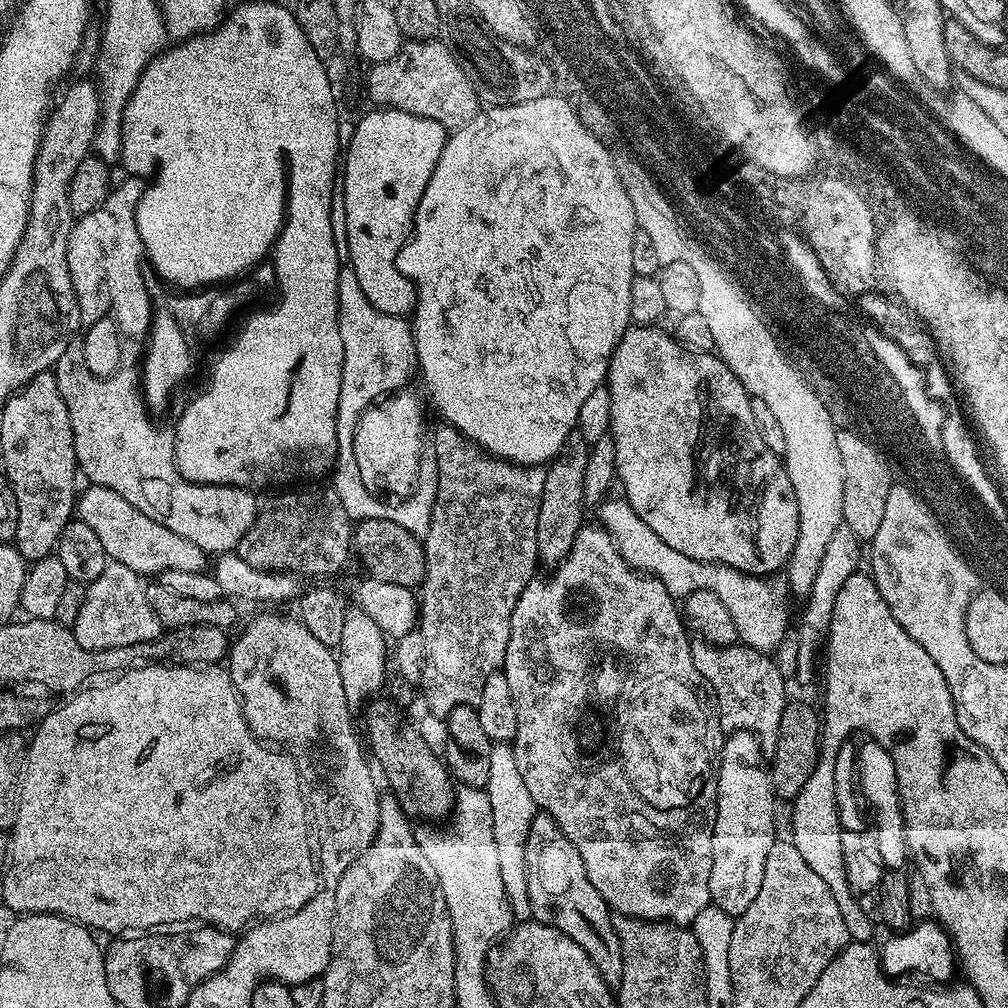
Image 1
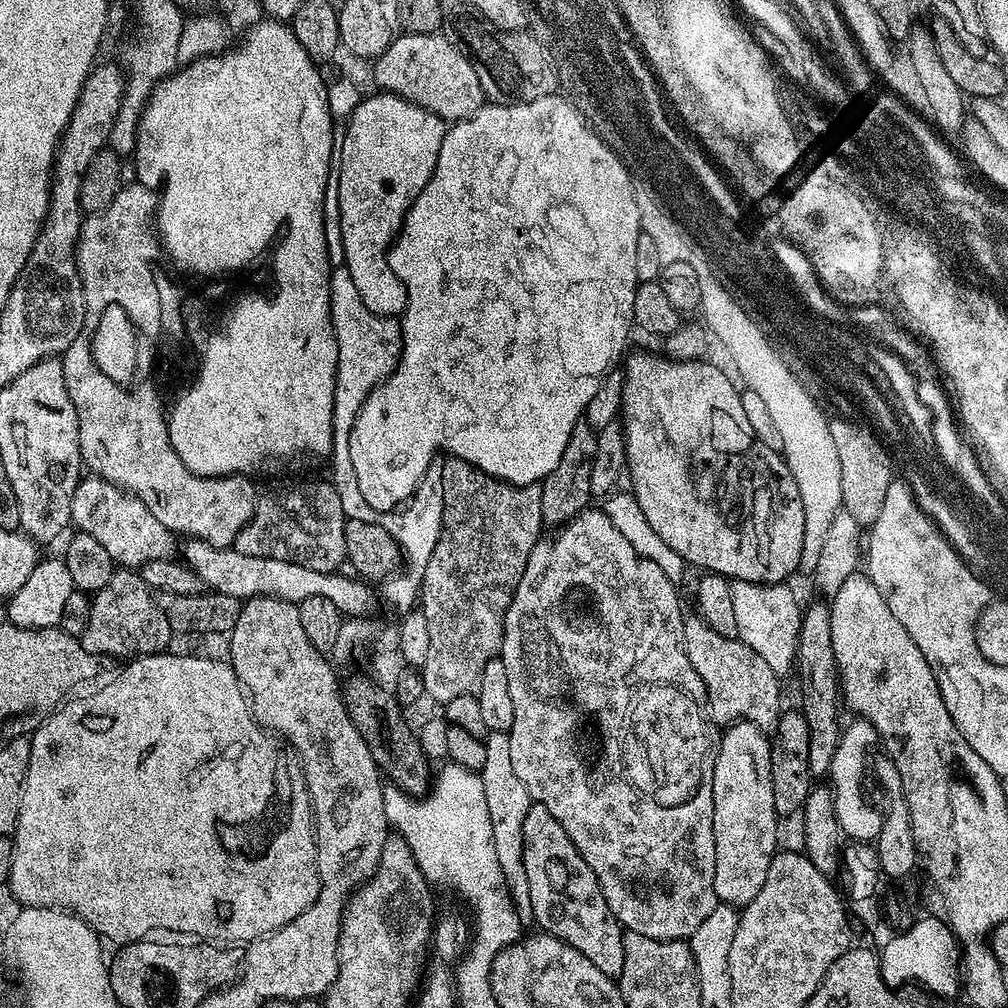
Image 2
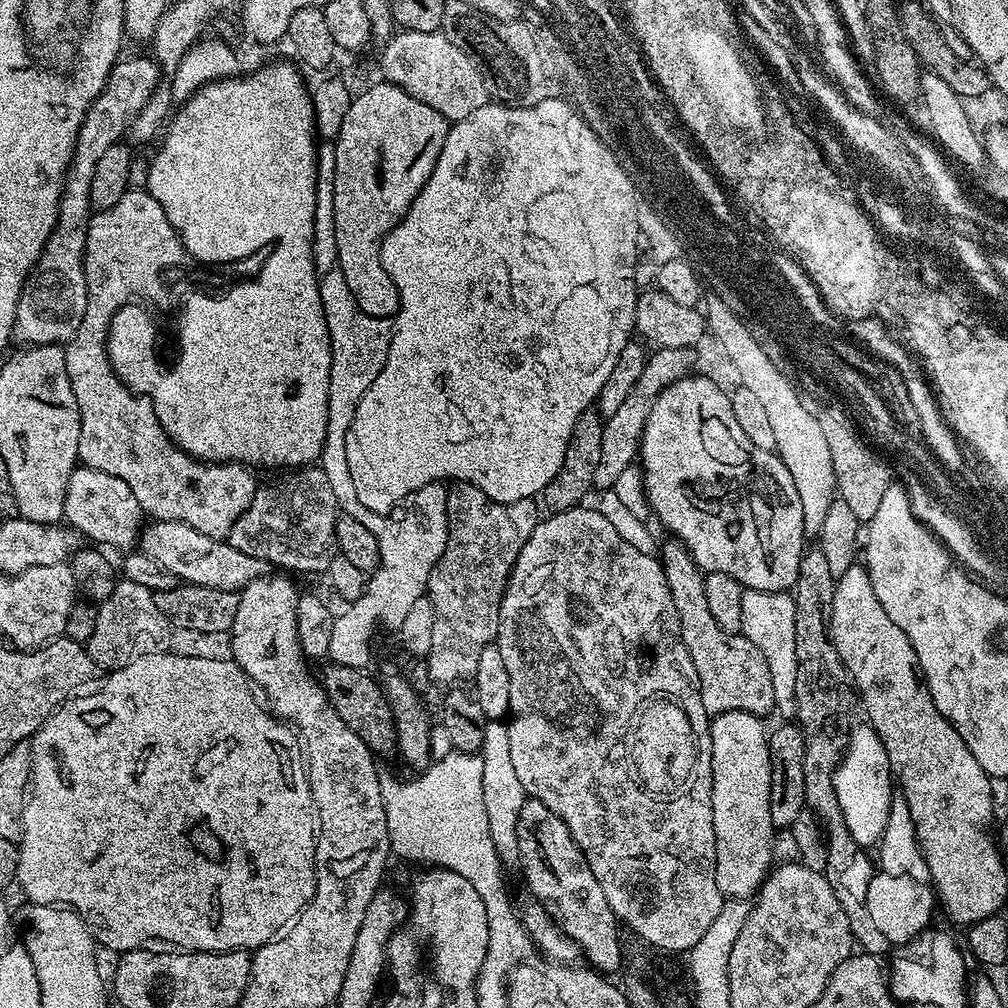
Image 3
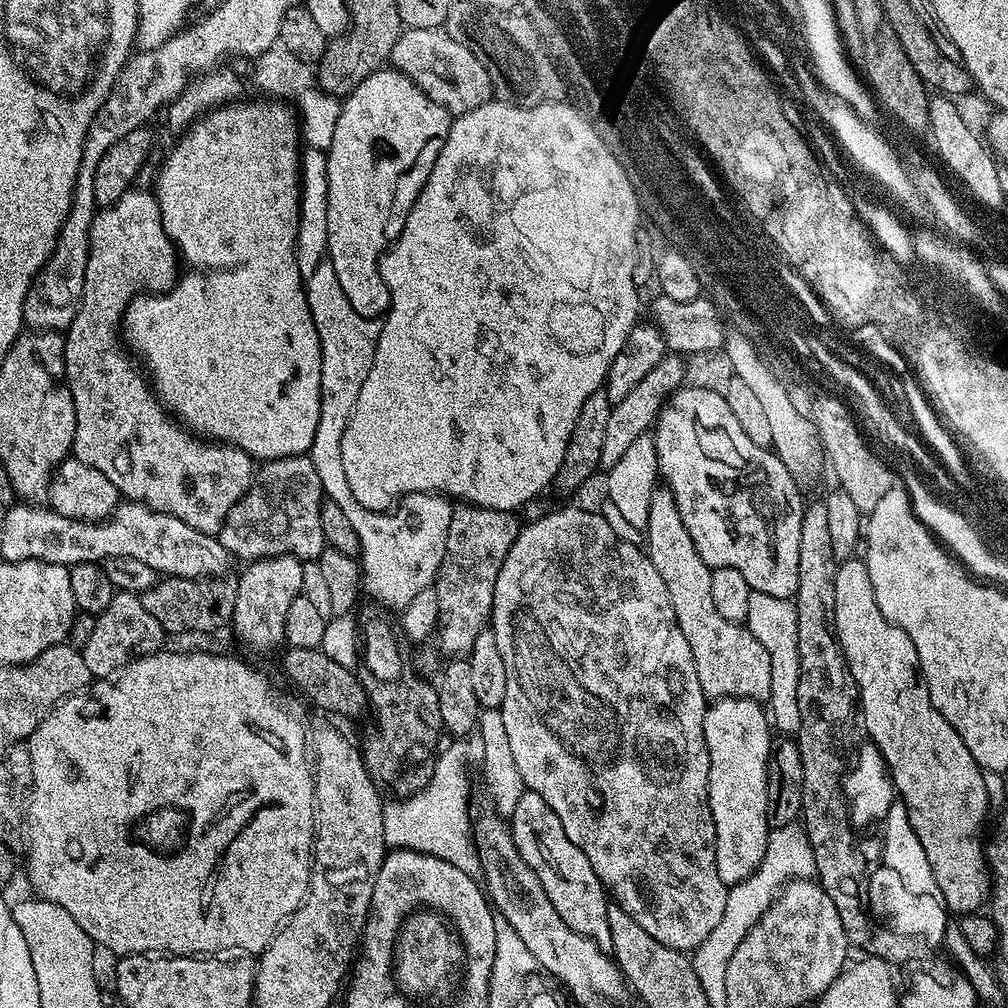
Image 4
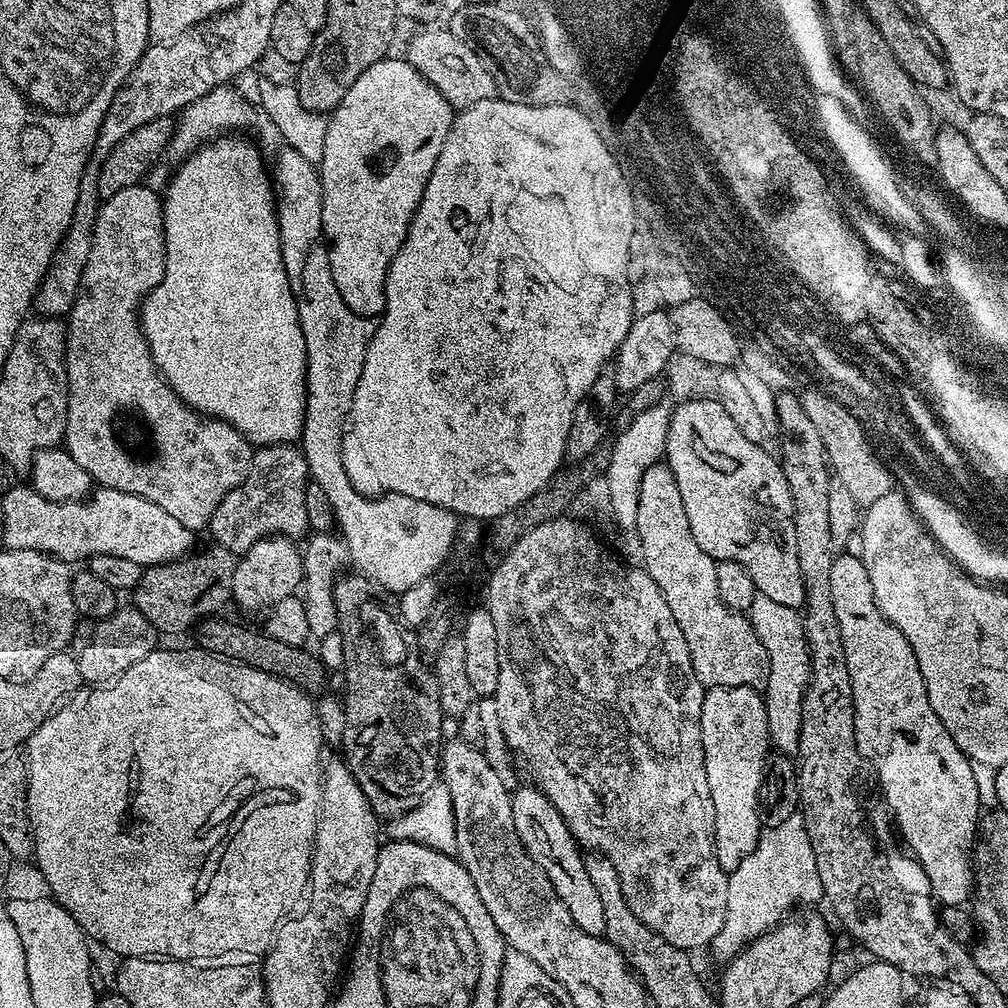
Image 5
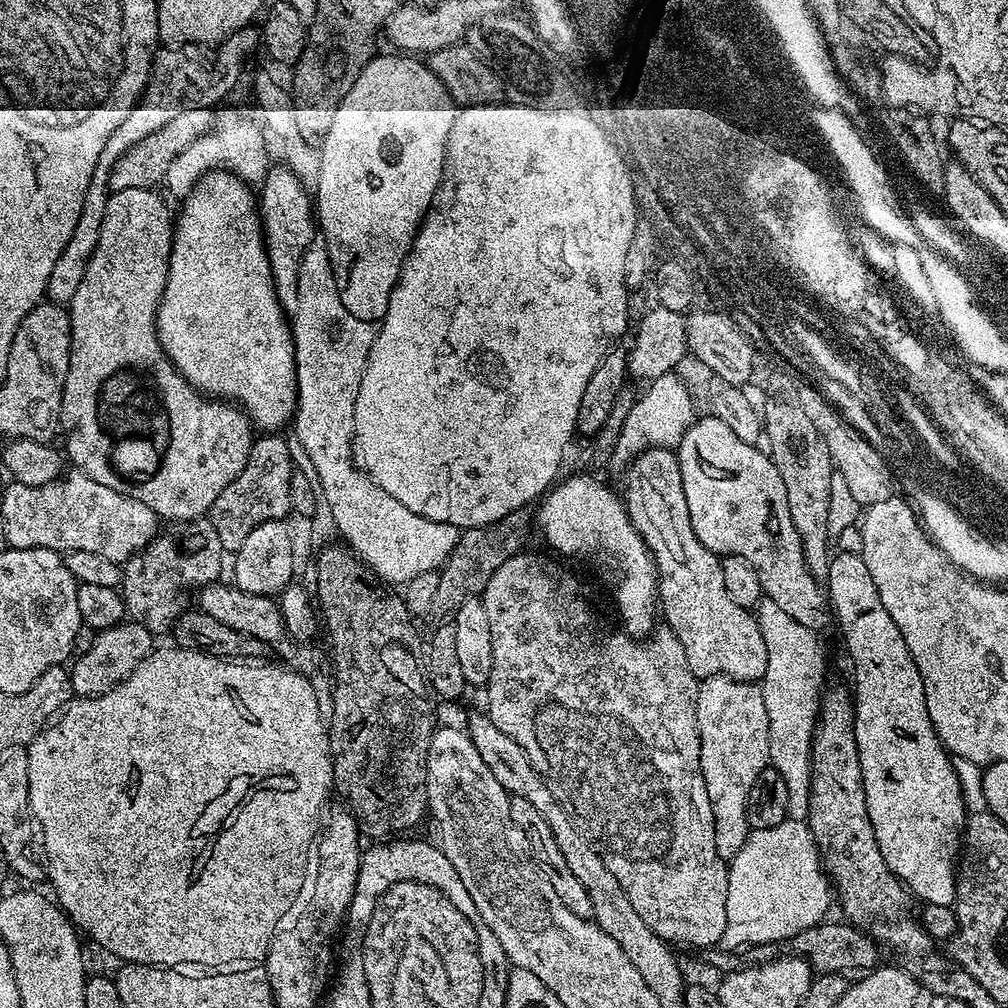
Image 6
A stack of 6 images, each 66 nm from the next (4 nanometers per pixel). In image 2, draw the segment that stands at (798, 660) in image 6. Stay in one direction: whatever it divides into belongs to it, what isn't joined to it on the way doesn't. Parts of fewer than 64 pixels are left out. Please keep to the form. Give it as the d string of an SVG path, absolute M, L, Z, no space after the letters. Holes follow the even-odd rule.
M732 580L732 597L734 598L734 614L738 630L736 636L754 654L759 654L781 678L793 675L796 663L796 647L800 633L802 604L796 601L796 592L791 583L755 584L745 580Z

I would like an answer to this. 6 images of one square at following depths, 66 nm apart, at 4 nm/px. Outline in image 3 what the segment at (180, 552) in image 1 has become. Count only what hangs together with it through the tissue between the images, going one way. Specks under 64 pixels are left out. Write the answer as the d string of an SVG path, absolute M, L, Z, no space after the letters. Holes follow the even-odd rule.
M77 466L72 471L70 482L66 486L64 520L81 537L89 536L92 539L89 541L100 546L109 544L112 548L128 550L137 543L141 535L140 519L142 519L142 513L138 498L134 498L130 486L126 486L122 478L114 478L114 474L106 474L102 470L83 466Z

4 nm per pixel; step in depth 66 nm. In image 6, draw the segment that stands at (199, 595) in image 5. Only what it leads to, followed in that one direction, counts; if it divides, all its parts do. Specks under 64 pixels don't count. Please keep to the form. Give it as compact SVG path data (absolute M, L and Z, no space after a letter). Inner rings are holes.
M201 518L190 520L179 525L180 532L168 532L157 535L156 539L144 547L141 552L123 561L122 564L122 595L124 598L124 611L135 623L140 624L153 634L171 633L176 619L186 611L184 595L193 588L199 590L207 584L217 583L221 579L220 571L225 571L226 553L222 542L218 542L218 534L214 530L211 519Z

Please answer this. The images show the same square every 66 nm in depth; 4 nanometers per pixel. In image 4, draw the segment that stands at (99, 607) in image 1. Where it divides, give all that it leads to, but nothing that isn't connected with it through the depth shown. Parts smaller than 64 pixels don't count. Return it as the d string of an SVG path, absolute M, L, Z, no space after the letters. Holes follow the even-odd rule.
M116 592L110 606L102 610L100 615L91 621L92 633L88 641L82 644L84 661L89 677L111 678L121 668L135 660L137 656L148 656L152 652L161 651L160 644L166 639L166 633L158 618L146 610L143 599L135 592Z

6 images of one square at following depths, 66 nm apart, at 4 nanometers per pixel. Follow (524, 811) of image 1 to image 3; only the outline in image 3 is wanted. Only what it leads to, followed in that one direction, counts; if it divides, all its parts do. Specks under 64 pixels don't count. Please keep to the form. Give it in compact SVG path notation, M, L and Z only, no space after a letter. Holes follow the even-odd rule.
M487 721L484 725L483 746L480 751L483 758L483 801L486 807L487 826L490 827L491 841L501 863L515 867L519 863L517 822L519 811L528 797L522 790L522 784L515 773L510 757L510 738L507 725L503 721Z

